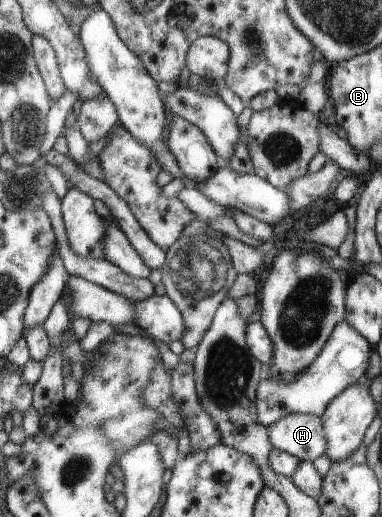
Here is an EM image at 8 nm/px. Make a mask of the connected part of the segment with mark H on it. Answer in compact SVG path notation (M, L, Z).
M289 414L268 428L273 448L287 452L300 461L312 461L326 450L324 425L316 415Z

